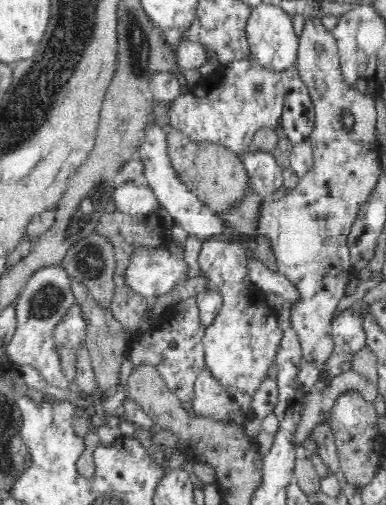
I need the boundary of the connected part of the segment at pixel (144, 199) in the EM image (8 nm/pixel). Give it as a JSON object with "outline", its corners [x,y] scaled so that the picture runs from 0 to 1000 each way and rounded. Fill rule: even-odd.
{"outline":[[[321,358],[290,392],[301,420],[319,426],[399,422],[415,406],[381,362],[360,366],[352,358]]]}

